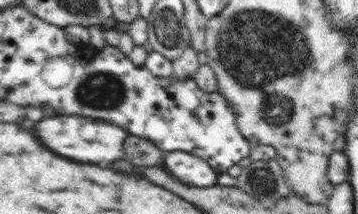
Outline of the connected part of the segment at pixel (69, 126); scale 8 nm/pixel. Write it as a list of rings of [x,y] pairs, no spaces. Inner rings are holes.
[[[51,116],[43,118],[41,122],[35,122],[35,136],[45,144],[49,150],[57,152],[59,156],[73,158],[79,162],[113,162],[123,158],[123,140],[127,134],[126,130],[94,118],[85,118],[85,116]]]

